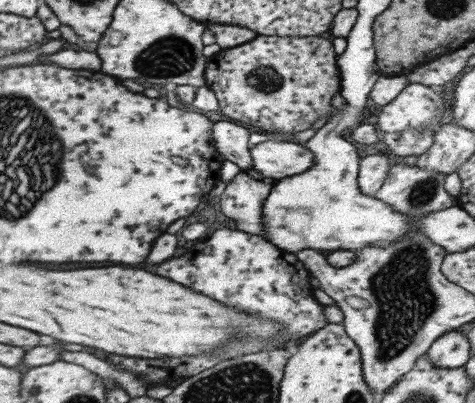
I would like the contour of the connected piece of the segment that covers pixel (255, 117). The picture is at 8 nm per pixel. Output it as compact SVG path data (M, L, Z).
M255 35L234 48L218 50L206 58L205 86L218 102L218 111L240 125L260 127L264 132L290 133L311 129L320 117L328 119L334 112L332 95L340 91L331 41L319 36Z

